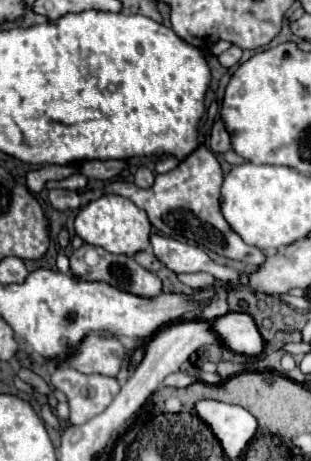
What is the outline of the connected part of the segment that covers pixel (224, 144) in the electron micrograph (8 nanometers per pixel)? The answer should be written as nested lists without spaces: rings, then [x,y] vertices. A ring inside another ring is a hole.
[[[215,121],[211,127],[211,135],[209,135],[209,149],[213,153],[225,153],[231,149],[231,141],[229,141],[229,133],[225,131],[225,125],[221,121]]]

